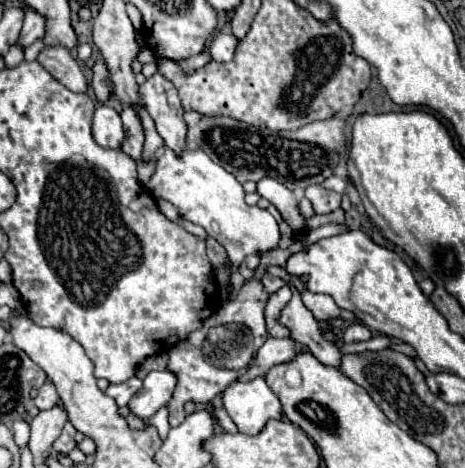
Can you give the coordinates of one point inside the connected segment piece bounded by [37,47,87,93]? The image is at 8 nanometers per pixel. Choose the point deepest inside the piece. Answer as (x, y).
(56, 60)

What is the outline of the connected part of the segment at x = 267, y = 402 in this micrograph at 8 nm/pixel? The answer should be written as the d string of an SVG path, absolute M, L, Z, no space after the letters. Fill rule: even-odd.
M263 377L227 385L223 391L223 407L245 435L257 435L269 419L283 417L283 405Z

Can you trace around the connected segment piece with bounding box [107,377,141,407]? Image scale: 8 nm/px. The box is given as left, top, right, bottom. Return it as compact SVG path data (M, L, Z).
M133 377L125 383L119 383L119 385L109 385L107 387L107 395L113 397L117 401L119 407L127 405L131 401L131 397L141 389L141 379L139 377Z

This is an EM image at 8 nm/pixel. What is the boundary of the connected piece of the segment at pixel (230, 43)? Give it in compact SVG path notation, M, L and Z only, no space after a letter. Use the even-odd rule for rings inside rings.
M217 35L211 43L211 57L215 61L229 61L235 53L235 47L237 47L237 39L233 35Z

